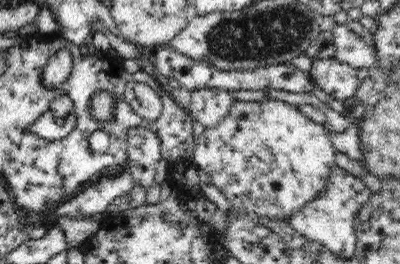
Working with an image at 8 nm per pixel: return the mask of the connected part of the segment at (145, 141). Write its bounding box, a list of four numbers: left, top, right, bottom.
[127,126,162,187]

